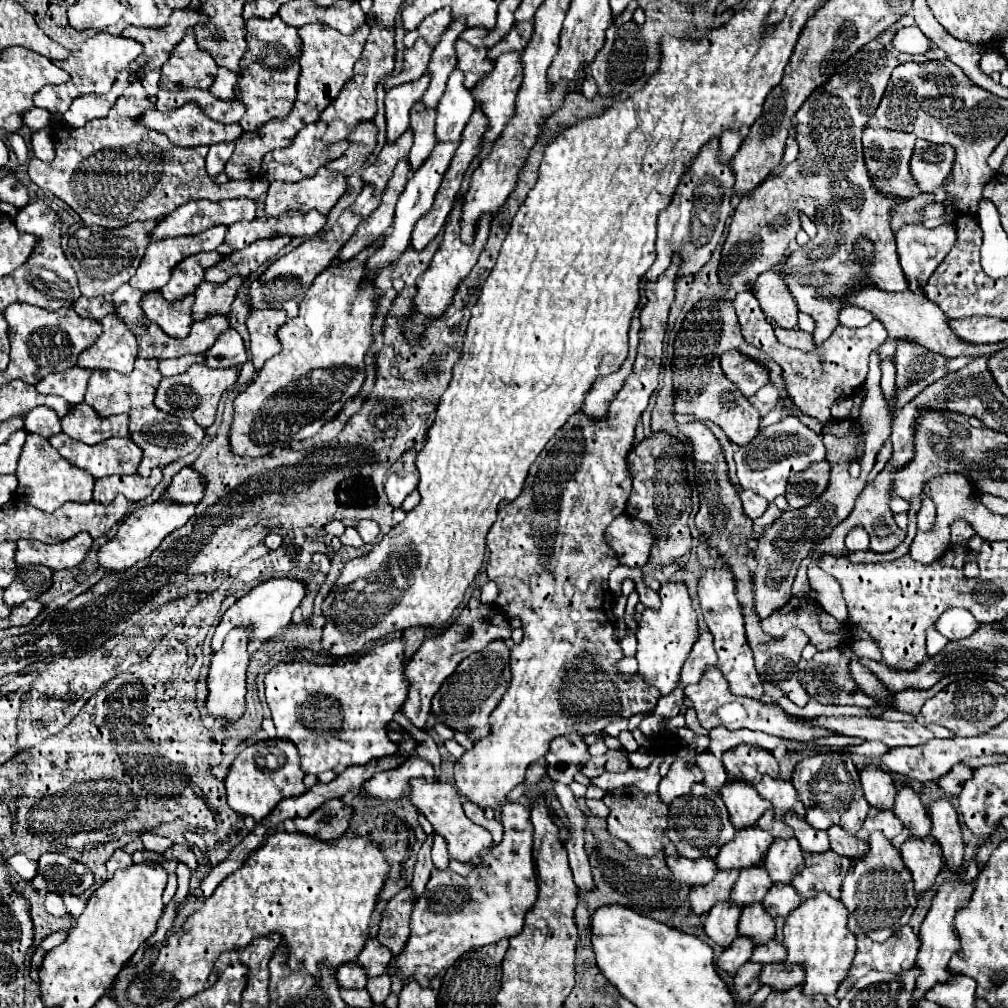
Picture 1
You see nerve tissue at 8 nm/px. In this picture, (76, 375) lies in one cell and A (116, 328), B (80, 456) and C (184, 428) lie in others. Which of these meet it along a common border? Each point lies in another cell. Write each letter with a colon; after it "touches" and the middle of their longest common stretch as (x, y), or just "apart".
A: touches (84, 367)
B: apart
C: touches (87, 385)

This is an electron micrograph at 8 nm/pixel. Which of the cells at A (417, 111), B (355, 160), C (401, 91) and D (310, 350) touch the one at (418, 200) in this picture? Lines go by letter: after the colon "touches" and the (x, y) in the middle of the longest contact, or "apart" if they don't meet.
A: touches (426, 158)
B: apart
C: apart
D: touches (374, 252)

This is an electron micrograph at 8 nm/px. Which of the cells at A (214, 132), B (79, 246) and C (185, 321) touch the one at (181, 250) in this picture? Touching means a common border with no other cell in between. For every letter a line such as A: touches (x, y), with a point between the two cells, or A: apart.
A: apart
B: touches (139, 262)
C: touches (151, 291)

